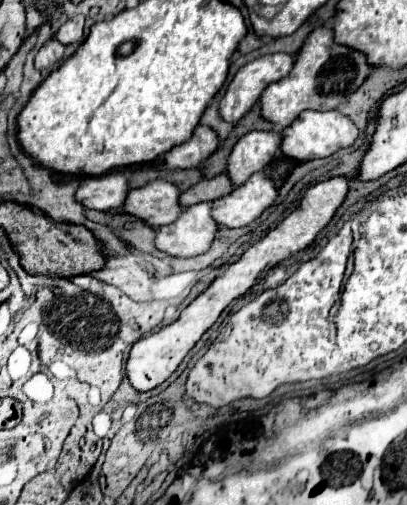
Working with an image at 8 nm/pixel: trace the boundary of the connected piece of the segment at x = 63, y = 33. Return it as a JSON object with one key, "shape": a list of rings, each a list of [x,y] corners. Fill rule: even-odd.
{"shape":[[[75,16],[71,20],[67,20],[59,32],[55,34],[55,38],[61,42],[61,44],[73,44],[73,42],[79,42],[83,38],[83,24],[85,24],[85,16]]]}

